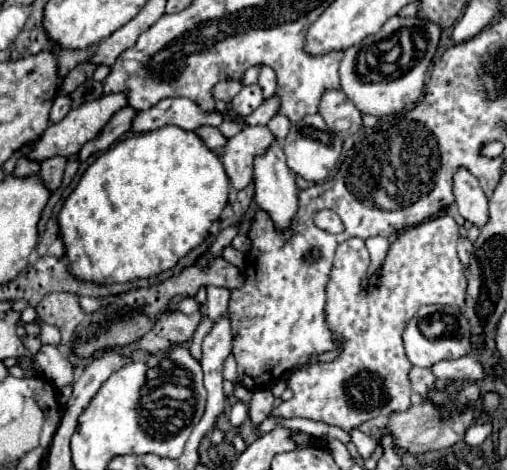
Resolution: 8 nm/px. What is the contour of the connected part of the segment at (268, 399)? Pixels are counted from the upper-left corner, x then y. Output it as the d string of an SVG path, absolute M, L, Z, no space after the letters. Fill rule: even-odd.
M260 389L252 395L252 401L250 401L250 421L252 423L262 423L270 411L274 409L274 395L266 389Z

